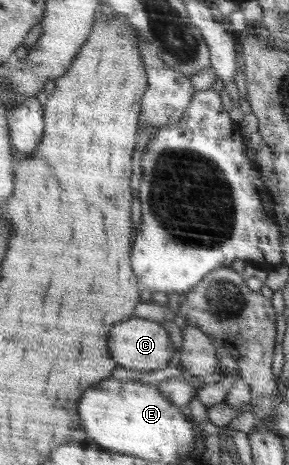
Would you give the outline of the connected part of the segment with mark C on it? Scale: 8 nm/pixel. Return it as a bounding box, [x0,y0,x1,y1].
[109,317,175,377]

